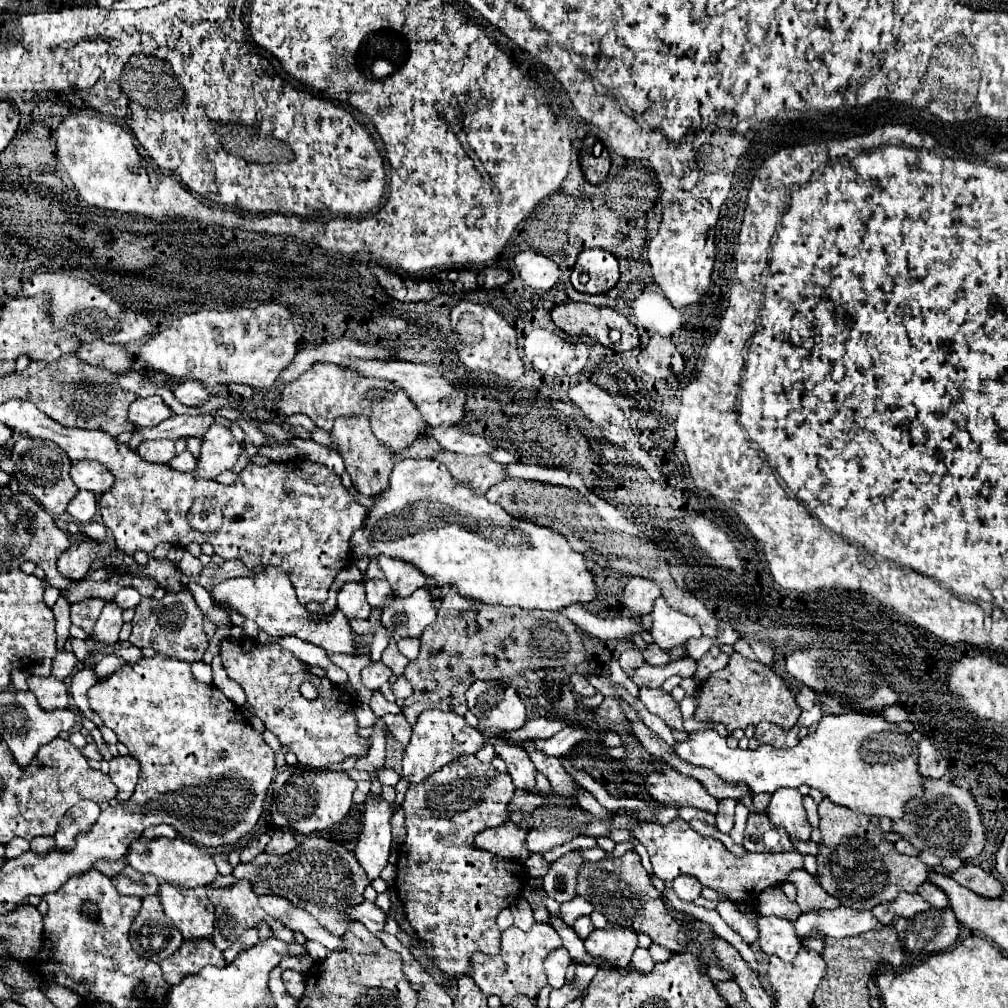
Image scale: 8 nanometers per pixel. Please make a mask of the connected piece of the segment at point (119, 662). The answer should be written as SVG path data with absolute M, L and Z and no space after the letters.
M106 655L106 657L102 657L102 659L96 663L94 671L98 673L98 679L106 679L106 677L112 675L114 671L118 671L124 663L126 663L126 661L124 661L122 657L118 657L118 655Z

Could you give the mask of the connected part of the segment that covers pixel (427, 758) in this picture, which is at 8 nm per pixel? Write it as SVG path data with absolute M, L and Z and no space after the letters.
M424 711L416 725L412 727L412 737L408 747L404 749L404 759L402 759L402 777L410 783L422 783L438 771L440 767L448 765L450 761L458 759L460 755L476 753L484 745L484 735L478 729L472 729L464 717L452 715L452 713L442 713L442 711Z

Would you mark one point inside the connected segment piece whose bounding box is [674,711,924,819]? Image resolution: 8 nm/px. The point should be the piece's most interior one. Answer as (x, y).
(861, 761)

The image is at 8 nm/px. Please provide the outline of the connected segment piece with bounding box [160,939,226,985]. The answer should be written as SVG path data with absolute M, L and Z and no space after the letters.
M202 939L184 941L180 945L180 949L176 949L168 959L160 961L164 981L168 985L178 985L182 981L182 977L198 973L206 965L216 965L216 967L226 965L222 951L218 951L210 939L206 939L206 941L202 941Z

